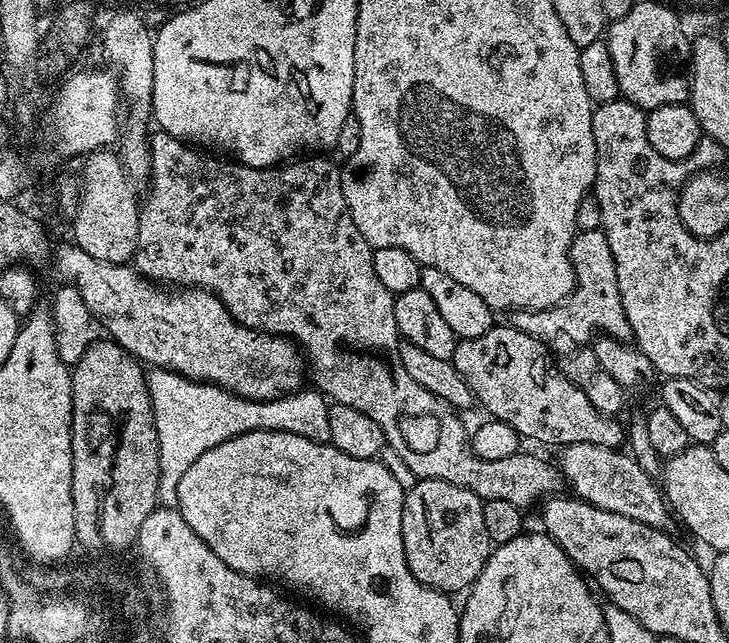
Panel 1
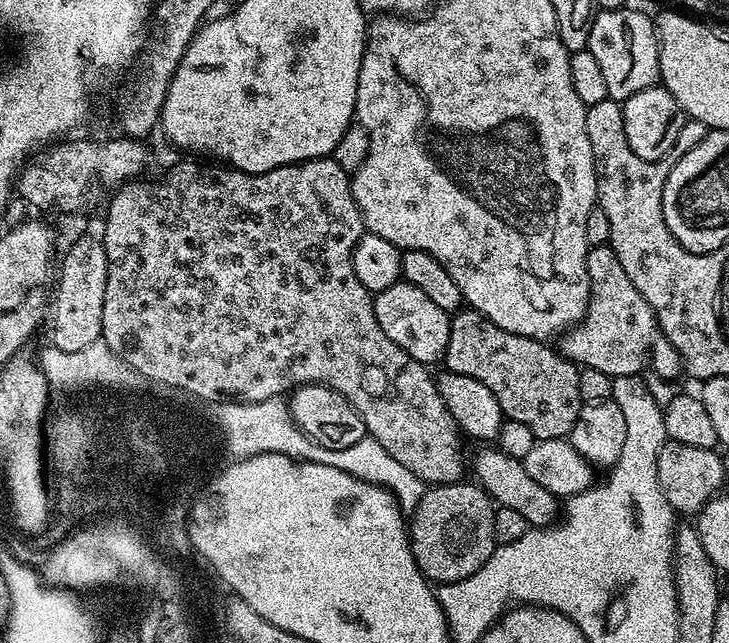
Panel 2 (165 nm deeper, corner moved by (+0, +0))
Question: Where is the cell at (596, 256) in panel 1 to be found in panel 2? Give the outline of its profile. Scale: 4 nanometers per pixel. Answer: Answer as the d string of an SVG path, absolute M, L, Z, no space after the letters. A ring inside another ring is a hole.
M608 244L588 249L588 281L588 309L579 324L559 337L560 355L577 366L600 370L611 378L653 372L675 381L676 375L682 372L678 350L674 350L666 334L662 334L654 310L650 310L646 298L638 294L638 286L630 282L626 270L622 270L622 262L618 262Z

